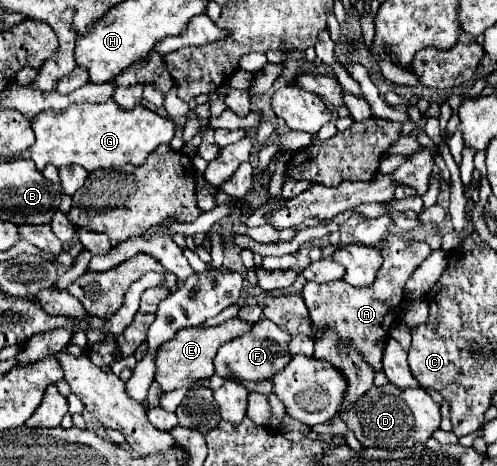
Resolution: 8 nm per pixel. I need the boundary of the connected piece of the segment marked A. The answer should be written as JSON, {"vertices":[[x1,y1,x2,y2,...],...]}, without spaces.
{"vertices":[[387,235,381,241,381,253,383,253,383,267,379,269,375,283,369,287,353,287,345,281,335,281,327,285,307,281,303,287,303,299,309,307,315,331,321,331,325,327,335,329,341,335,341,345,357,349,375,371,381,369,383,347,389,329,393,325,393,319,395,321,399,319,405,297,405,281,411,277,415,267,427,259,431,247,421,241,403,239,399,235]]}

